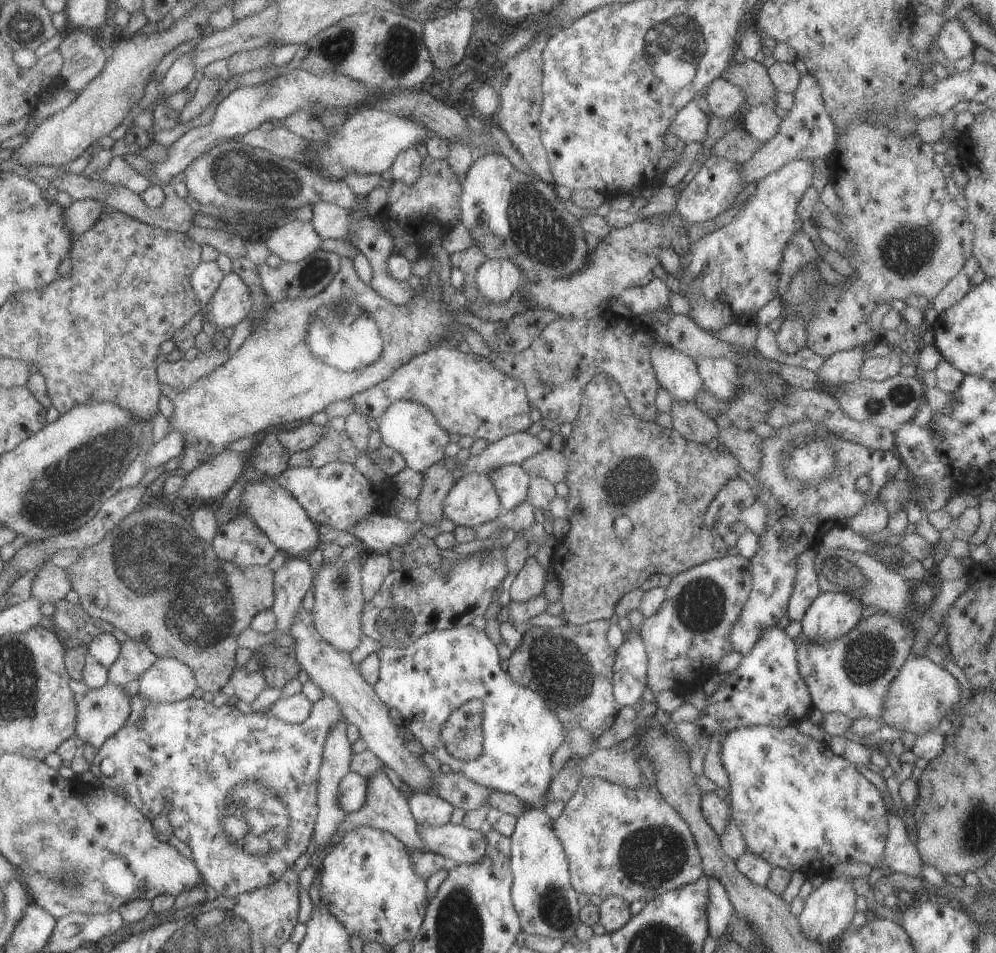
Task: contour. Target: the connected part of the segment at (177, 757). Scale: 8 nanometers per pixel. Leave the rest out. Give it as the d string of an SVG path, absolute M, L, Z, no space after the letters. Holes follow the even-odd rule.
M138 694L131 696L129 700L129 716L125 720L125 724L121 726L112 736L109 736L103 745L97 750L89 771L97 778L103 788L121 788L124 798L141 812L147 820L151 821L155 816L160 816L161 812L165 812L169 824L173 828L173 835L183 844L191 849L191 859L205 880L217 895L220 896L237 896L245 892L263 888L273 884L275 880L279 880L279 876L293 866L294 861L305 852L309 839L313 835L315 816L317 815L316 787L319 768L322 762L322 754L324 750L325 738L329 734L329 728L335 726L342 719L339 712L339 704L327 696L322 694L321 698L311 704L311 712L309 716L299 722L299 724L290 724L277 720L275 716L269 716L269 712L242 714L230 704L225 703L220 708L215 708L211 703L205 700L188 697L181 701L173 703L151 704L145 698L141 698ZM108 758L115 765L115 773L111 777L103 776L99 771L100 760Z

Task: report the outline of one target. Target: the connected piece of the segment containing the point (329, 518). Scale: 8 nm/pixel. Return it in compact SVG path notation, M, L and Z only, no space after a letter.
M332 461L321 467L288 467L277 474L275 483L289 492L315 524L325 524L337 532L349 532L349 528L363 516L385 512L391 498L397 495L392 481L380 486L371 484L353 464Z

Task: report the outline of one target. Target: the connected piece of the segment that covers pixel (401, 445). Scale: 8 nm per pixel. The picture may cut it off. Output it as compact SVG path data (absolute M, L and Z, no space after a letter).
M395 400L393 404L387 406L387 410L381 414L381 418L376 423L381 443L395 450L403 458L406 467L411 468L411 470L415 470L415 472L425 471L429 466L444 458L444 449L449 443L449 434L437 424L437 418L423 404L411 400Z

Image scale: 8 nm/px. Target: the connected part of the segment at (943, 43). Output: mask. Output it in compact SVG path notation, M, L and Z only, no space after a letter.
M954 18L944 23L938 32L937 48L954 62L973 53L974 43L961 22Z

